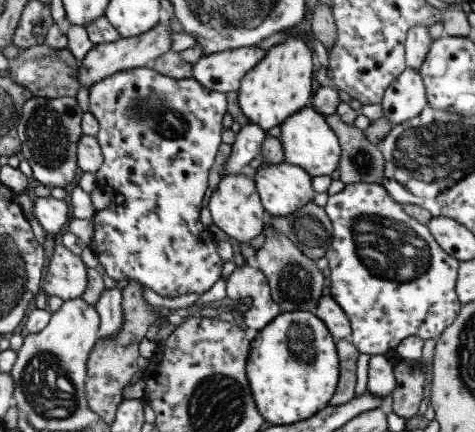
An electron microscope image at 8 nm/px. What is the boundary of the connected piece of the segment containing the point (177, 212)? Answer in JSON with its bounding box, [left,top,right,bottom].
[87,65,226,297]

